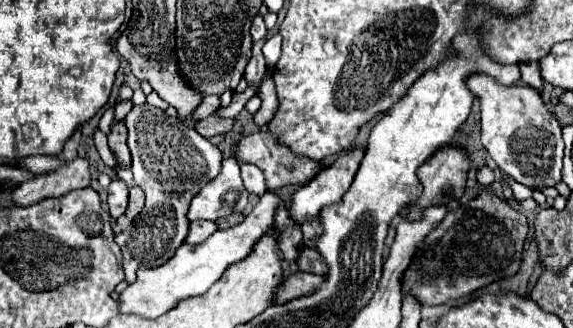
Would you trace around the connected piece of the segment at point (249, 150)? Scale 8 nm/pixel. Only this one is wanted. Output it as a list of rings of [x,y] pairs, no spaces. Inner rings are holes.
[[[257,131],[237,143],[237,161],[239,163],[253,163],[257,165],[267,179],[267,189],[279,189],[285,185],[297,185],[311,181],[319,169],[323,167],[321,161],[309,161],[309,157],[299,157],[299,153],[289,153],[287,147],[279,145],[279,139],[273,137],[269,131]]]

